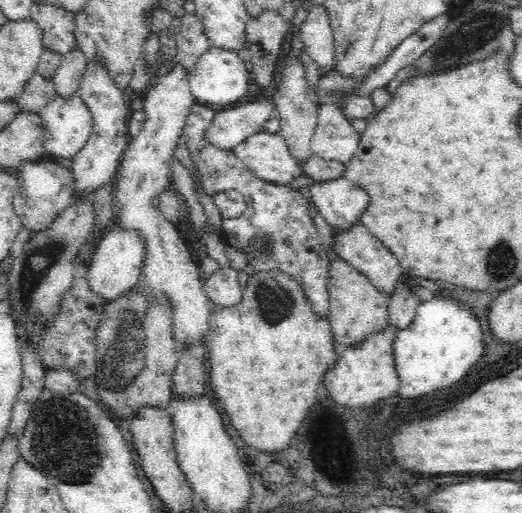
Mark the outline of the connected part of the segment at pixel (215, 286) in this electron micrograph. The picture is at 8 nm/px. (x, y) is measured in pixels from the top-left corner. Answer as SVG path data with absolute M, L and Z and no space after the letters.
M228 266L217 269L202 281L203 292L212 305L235 305L241 301L242 288L237 281L237 271Z

